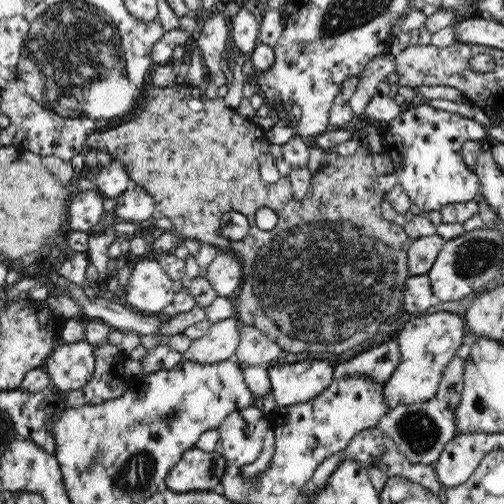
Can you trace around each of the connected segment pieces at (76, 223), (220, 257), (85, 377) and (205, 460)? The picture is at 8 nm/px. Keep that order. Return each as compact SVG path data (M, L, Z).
M92 186L90 190L86 190L86 192L74 194L72 196L72 202L70 202L69 210L70 212L70 229L72 231L88 231L95 224L100 222L100 218L102 218L102 214L104 214L104 207L102 203L104 202L105 196L97 190L96 186Z
M220 251L208 266L205 277L218 297L234 297L243 282L240 260L231 251Z
M86 340L72 344L59 343L43 366L52 385L68 391L83 388L95 370L93 352L94 346Z
M194 446L186 450L182 459L172 466L165 478L165 486L178 493L219 489L227 466L220 454L202 451Z

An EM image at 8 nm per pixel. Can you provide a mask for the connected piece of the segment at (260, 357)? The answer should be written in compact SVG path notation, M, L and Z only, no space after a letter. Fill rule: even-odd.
M242 324L240 332L241 339L232 360L242 366L275 364L285 354L284 350L258 327Z

